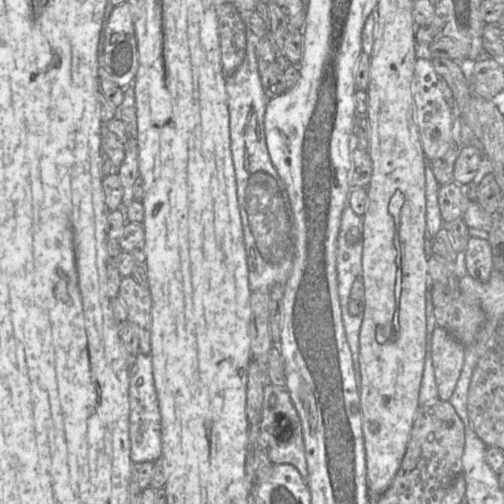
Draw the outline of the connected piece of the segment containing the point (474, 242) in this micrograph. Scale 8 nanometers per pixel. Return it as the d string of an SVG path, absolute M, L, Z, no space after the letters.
M471 230L465 253L467 273L479 282L487 282L493 271L488 232Z

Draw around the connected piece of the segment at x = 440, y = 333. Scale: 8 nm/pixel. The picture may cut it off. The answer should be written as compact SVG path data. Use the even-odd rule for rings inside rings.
M437 326L432 334L431 350L439 399L449 401L464 365L466 347Z

